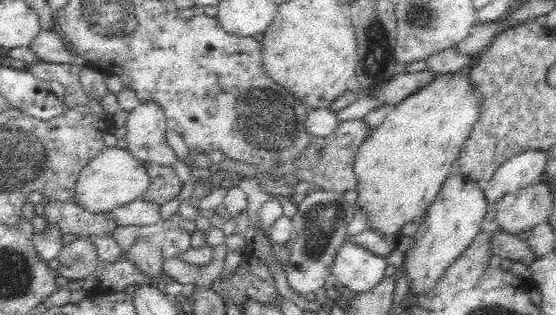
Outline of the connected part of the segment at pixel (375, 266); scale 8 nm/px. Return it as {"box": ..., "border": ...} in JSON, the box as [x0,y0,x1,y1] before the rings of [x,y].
{"box":[332,239,386,292],"border":[[[346,239],[335,254],[332,279],[338,284],[348,287],[351,291],[366,292],[375,287],[380,279],[383,279],[386,266],[385,256],[375,255],[367,248],[360,247],[357,243]]]}

